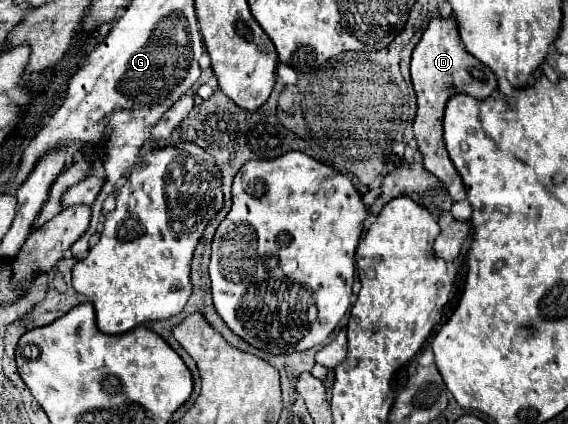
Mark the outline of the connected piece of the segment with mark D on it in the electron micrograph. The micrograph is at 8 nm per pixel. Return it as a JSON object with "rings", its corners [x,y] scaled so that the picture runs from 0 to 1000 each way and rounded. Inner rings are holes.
{"rings":[[[762,40],[745,73],[741,97],[727,116],[727,139],[724,139],[724,191],[727,210],[734,224],[734,271],[727,285],[727,314],[738,342],[738,356],[745,366],[745,394],[762,408],[790,450],[798,474],[819,469],[819,441],[815,427],[790,380],[787,351],[780,342],[780,262],[787,229],[801,219],[822,219],[840,233],[854,233],[857,224],[868,224],[875,215],[875,182],[868,167],[850,153],[843,139],[836,139],[829,125],[819,120],[808,73],[805,73],[805,50],[801,40]]]}

